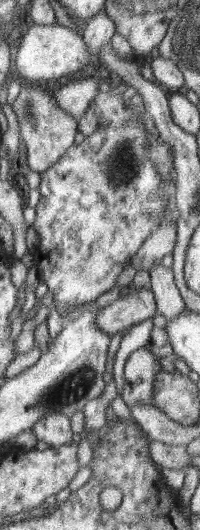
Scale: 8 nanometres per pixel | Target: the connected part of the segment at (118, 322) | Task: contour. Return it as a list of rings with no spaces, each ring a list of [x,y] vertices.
[[[132,288],[126,297],[120,297],[108,307],[102,308],[102,311],[98,311],[99,316],[95,319],[95,325],[113,336],[124,328],[153,318],[157,309],[153,291],[141,288],[136,292],[135,288]]]

